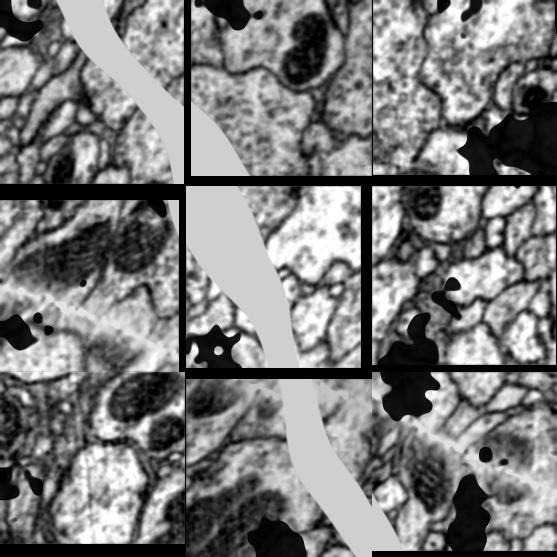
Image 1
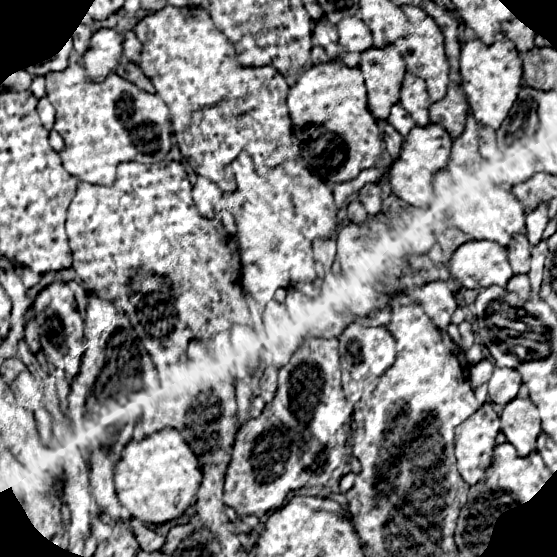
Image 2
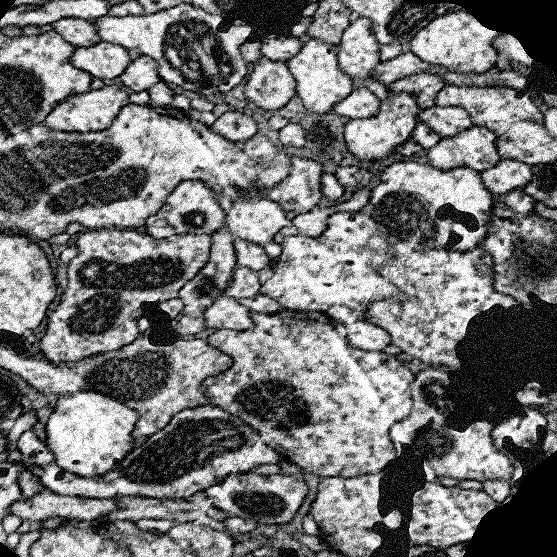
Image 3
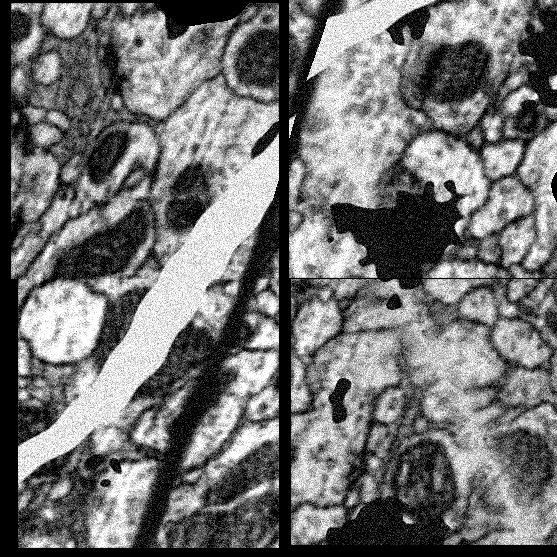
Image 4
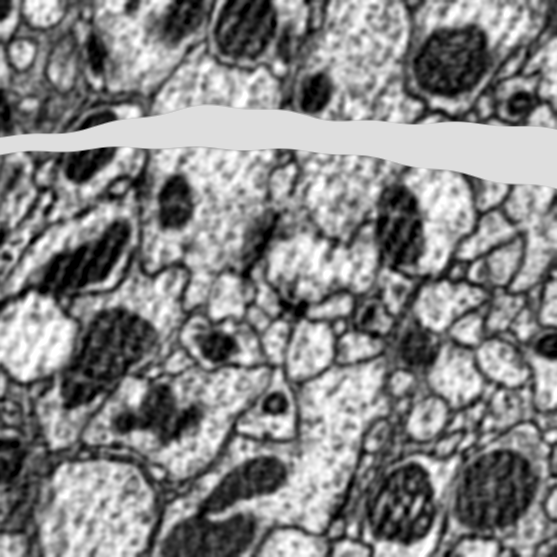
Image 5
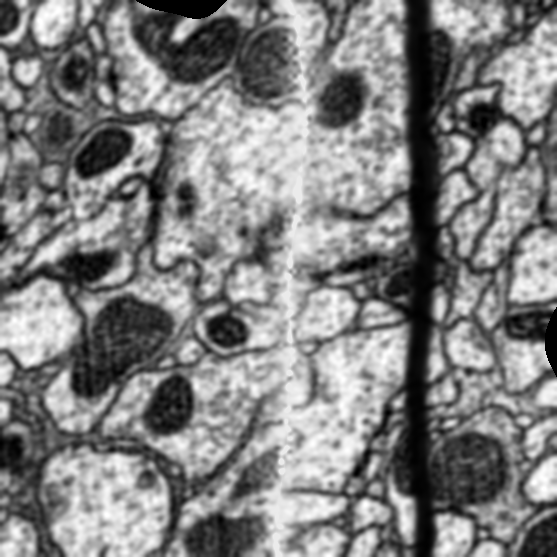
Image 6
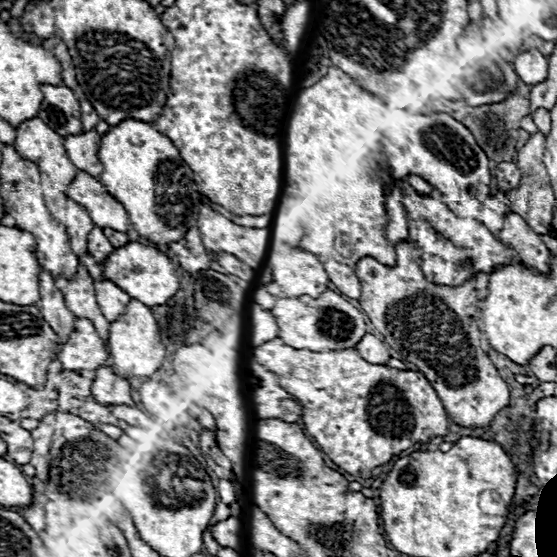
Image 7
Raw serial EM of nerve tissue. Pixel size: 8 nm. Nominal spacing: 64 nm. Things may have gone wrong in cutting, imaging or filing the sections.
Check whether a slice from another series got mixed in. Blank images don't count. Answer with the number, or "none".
none

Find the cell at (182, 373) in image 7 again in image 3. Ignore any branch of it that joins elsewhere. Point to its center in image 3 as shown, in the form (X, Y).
(291, 134)

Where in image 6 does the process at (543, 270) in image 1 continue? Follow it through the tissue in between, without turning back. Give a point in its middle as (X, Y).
(467, 291)

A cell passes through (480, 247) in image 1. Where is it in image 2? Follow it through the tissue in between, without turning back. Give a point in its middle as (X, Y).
(394, 140)

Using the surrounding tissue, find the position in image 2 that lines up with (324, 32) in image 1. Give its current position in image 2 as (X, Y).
(141, 100)

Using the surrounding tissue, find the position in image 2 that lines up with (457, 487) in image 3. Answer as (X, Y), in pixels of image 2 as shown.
(46, 126)

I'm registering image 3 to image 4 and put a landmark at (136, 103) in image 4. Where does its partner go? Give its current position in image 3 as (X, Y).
(321, 514)

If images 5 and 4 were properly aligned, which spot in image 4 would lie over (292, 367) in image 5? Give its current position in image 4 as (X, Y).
(298, 340)

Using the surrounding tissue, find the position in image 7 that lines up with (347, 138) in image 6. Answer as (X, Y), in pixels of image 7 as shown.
(254, 144)

